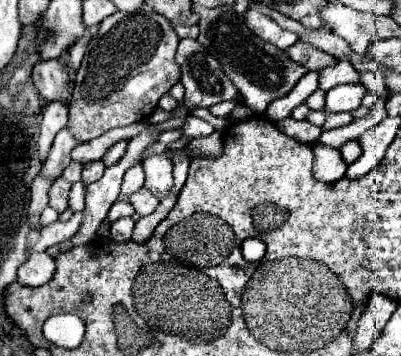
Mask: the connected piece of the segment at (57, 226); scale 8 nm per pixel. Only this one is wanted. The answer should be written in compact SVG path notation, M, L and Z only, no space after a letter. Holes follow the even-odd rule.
M77 212L77 214L73 214L73 218L69 222L59 222L57 220L57 222L45 226L41 230L41 238L37 240L37 244L33 246L33 250L47 250L53 244L69 240L77 232L77 228L81 226L81 220L83 220L83 212ZM41 242L45 242L45 246Z

